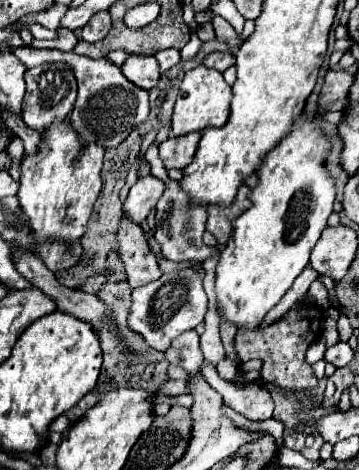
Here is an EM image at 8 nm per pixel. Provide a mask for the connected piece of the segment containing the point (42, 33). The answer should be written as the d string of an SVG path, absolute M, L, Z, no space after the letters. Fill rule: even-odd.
M22 25L22 27L26 27L34 39L54 39L56 37L56 31L50 31L42 25Z

